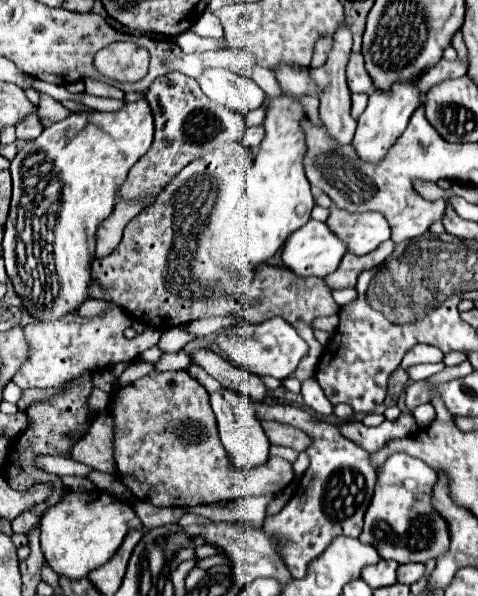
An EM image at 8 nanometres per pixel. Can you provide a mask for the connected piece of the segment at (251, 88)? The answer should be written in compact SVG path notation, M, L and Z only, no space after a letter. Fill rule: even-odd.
M221 68L205 70L199 78L199 86L207 98L239 114L249 114L265 100L265 92L251 78L243 78Z

